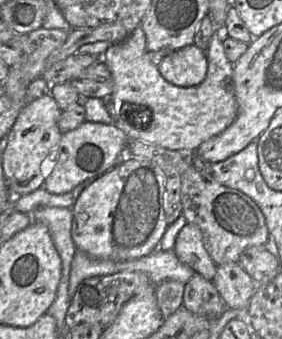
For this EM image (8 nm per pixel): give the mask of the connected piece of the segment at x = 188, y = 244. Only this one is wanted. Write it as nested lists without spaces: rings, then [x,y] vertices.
[[[188,222],[184,225],[176,237],[173,250],[180,262],[213,281],[217,266],[205,248],[203,233],[197,225]]]

